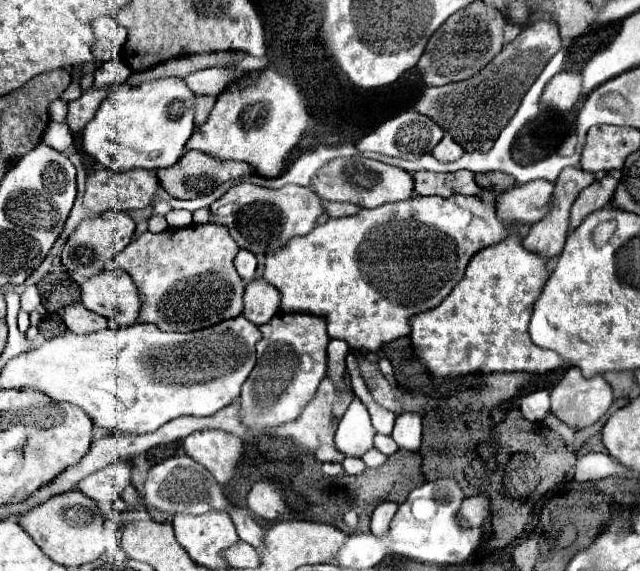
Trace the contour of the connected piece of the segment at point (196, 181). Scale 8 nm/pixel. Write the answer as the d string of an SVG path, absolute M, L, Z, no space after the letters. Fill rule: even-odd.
M187 151L177 165L169 167L169 169L159 169L157 171L157 179L161 179L161 187L175 199L195 199L201 195L211 193L215 187L219 187L221 183L241 177L245 171L249 169L247 163L239 163L239 161L219 161L213 159L201 151Z

